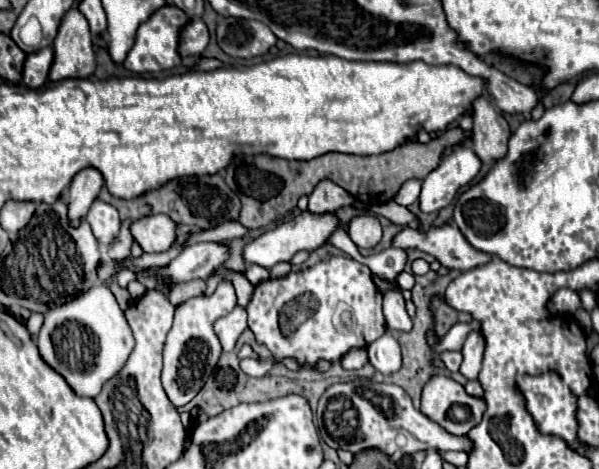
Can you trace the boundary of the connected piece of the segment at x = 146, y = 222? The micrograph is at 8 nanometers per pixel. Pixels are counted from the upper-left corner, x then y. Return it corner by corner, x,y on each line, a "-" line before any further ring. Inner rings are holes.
165,214
139,218
131,224
131,234
143,252
165,252
175,240
175,222

